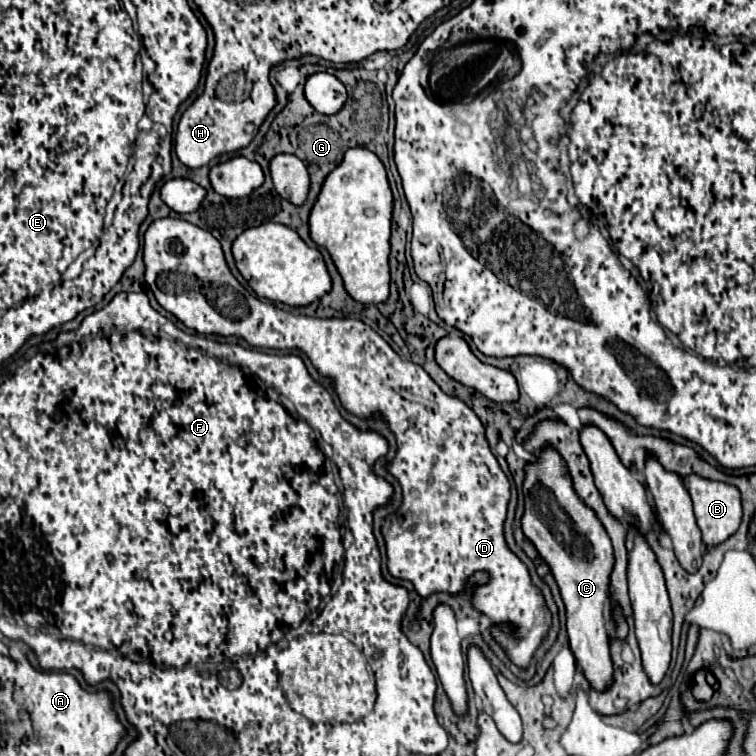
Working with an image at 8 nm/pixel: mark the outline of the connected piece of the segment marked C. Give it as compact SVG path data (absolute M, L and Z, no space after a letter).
M552 448L536 452L536 462L526 466L524 496L526 510L522 516L522 530L536 546L542 560L550 566L558 582L566 604L570 650L590 686L598 692L606 692L614 680L610 642L604 624L604 608L610 592L608 582L614 568L614 550L608 534L592 508L576 496L572 480L568 472L564 472L564 464L560 464L560 456L556 456Z

